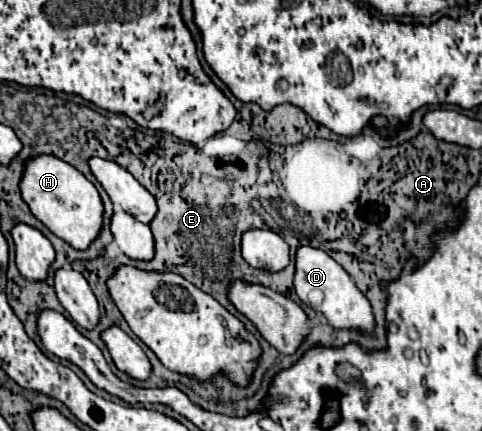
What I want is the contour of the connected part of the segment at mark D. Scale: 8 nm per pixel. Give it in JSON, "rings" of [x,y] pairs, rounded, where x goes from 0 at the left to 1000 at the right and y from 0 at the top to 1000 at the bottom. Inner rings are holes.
{"rings":[[[618,568],[610,592],[610,615],[614,615],[610,671],[614,671],[614,684],[627,694],[627,703],[635,703],[656,722],[668,722],[680,749],[697,763],[772,768],[776,735],[772,735],[772,712],[763,694],[743,675],[743,666],[714,629],[714,619],[697,610],[676,582],[643,568]]]}

